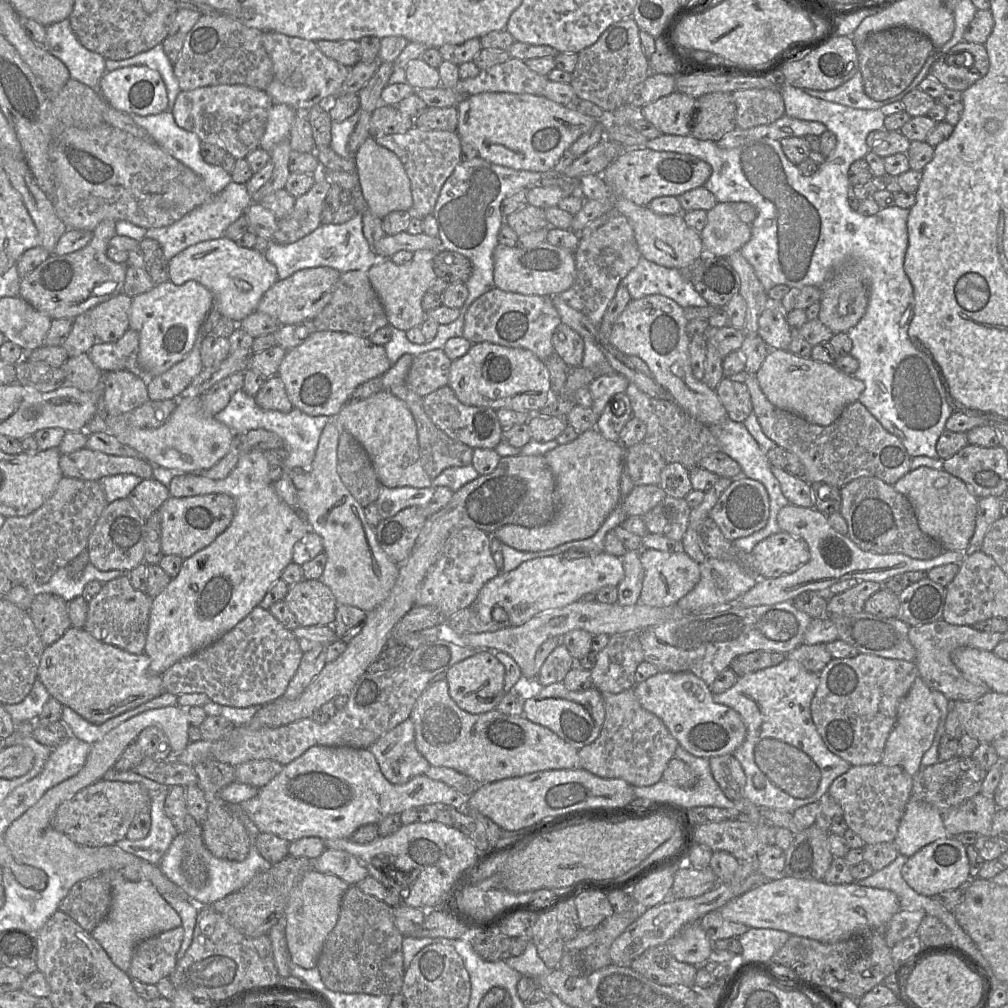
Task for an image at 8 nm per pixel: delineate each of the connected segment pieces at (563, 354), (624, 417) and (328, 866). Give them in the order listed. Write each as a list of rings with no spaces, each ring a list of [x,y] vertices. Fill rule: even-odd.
[[[560,324],[552,335],[554,353],[557,353],[570,368],[581,366],[584,355],[584,340],[572,328]]]
[[[618,393],[607,402],[603,412],[597,418],[595,429],[604,438],[619,442],[621,430],[632,417],[633,412],[628,396],[625,393]]]
[[[325,849],[312,861],[312,868],[324,874],[335,875],[349,885],[356,885],[369,875],[357,857],[342,850]]]

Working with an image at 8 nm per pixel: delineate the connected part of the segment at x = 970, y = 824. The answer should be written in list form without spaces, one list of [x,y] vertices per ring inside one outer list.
[[[979,793],[960,805],[943,811],[942,820],[949,836],[963,832],[990,836],[993,816],[997,809],[994,798]]]

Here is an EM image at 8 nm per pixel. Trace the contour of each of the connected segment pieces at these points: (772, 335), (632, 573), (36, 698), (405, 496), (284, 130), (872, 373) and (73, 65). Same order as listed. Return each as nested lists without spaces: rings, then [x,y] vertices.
[[[770,303],[758,320],[758,335],[770,349],[788,350],[792,328],[780,303]]]
[[[629,550],[622,556],[624,578],[617,585],[619,605],[631,606],[639,601],[644,579],[639,552]]]
[[[37,679],[30,693],[22,702],[18,704],[6,704],[4,707],[11,715],[15,725],[28,721],[35,722],[50,698],[51,696],[45,686]]]
[[[381,484],[378,497],[374,502],[380,518],[385,519],[409,506],[424,507],[430,501],[434,491],[433,485],[416,488],[411,486],[386,487]]]
[[[273,104],[269,111],[265,132],[260,140],[260,148],[271,152],[283,140],[287,139],[296,117],[296,110],[286,104]]]
[[[789,84],[779,85],[779,91],[786,115],[800,120],[821,122],[836,137],[835,148],[811,176],[804,176],[799,167],[786,157],[780,141],[769,138],[762,138],[733,149],[724,149],[716,142],[699,140],[690,134],[687,136],[662,134],[648,140],[645,148],[687,154],[707,162],[712,172],[704,187],[715,196],[717,202],[746,202],[757,209],[757,216],[751,223],[751,238],[740,251],[752,265],[766,293],[779,284],[795,288],[809,285],[823,286],[833,275],[845,268],[859,267],[863,270],[869,286],[868,305],[860,321],[846,332],[852,340],[849,354],[859,362],[859,367],[853,376],[865,384],[858,401],[888,432],[901,441],[910,457],[939,458],[936,443],[946,429],[946,422],[953,409],[947,403],[943,385],[932,362],[912,344],[908,336],[914,312],[913,286],[904,270],[904,257],[908,246],[909,209],[890,206],[880,208],[874,215],[864,216],[854,211],[848,202],[851,191],[848,179],[849,167],[854,161],[864,159],[871,151],[866,142],[867,136],[872,131],[884,129],[885,115],[880,109],[856,109],[813,97]]]
[[[68,19],[46,27],[43,49],[58,58],[67,67],[70,78],[101,94],[99,84],[106,72],[106,59],[82,46],[72,31]]]

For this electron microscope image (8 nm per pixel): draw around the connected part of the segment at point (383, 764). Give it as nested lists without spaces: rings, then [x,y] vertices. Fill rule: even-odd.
[[[407,718],[368,748],[383,776],[392,784],[404,784],[429,769],[429,762],[415,745],[414,724]]]

